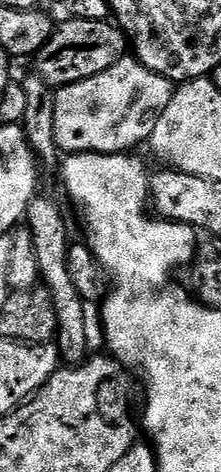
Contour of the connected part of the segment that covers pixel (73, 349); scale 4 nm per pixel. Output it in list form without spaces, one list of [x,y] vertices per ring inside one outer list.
[[[35,195],[24,217],[24,227],[32,234],[32,246],[36,246],[36,262],[40,262],[40,284],[48,290],[52,306],[56,306],[56,326],[58,335],[56,347],[59,357],[67,365],[77,366],[86,363],[91,355],[90,328],[86,325],[87,301],[76,290],[69,273],[69,254],[72,245],[70,228],[62,208],[50,196]]]

